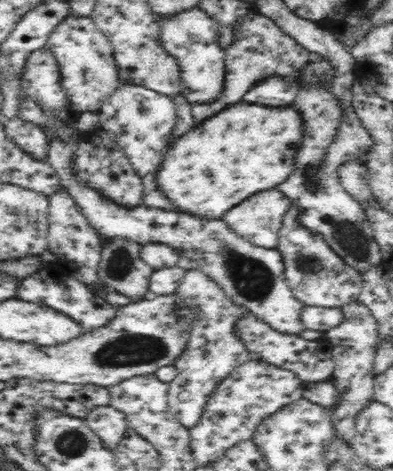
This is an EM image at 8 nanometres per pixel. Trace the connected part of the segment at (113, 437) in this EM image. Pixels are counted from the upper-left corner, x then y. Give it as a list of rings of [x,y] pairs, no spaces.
[[[110,404],[96,406],[86,416],[86,423],[99,436],[105,446],[114,450],[128,429],[125,413],[113,408]]]

